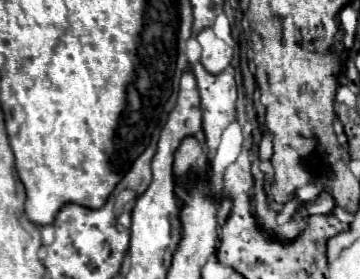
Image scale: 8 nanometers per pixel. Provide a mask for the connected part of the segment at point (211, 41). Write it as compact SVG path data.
M204 28L198 34L198 42L202 46L202 58L200 58L200 62L204 64L204 68L210 74L220 74L226 66L230 66L232 48L226 42L222 42L220 38L216 38L216 34L212 32L212 28Z

